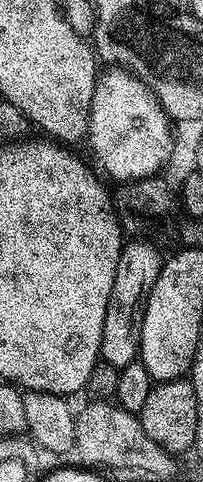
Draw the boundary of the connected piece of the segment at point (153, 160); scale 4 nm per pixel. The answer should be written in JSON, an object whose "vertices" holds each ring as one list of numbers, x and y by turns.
{"vertices":[[109,69,100,76,93,94,93,105,89,114,89,134,87,143,93,146,93,155,101,162,100,170,116,181,148,179,169,159,173,151,173,135,169,132,171,120,145,85,127,71]]}

